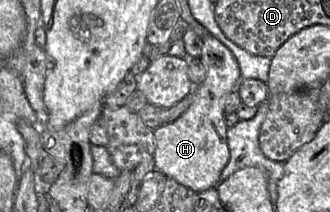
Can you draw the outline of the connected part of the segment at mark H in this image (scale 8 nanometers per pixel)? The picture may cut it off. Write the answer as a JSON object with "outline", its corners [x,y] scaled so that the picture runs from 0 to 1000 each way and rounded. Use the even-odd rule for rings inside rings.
{"outline":[[[639,160],[612,179],[606,278],[624,321],[624,363],[603,406],[588,410],[582,429],[585,467],[576,500],[533,566],[485,590],[464,618],[470,665],[470,717],[464,736],[470,792],[506,835],[527,844],[597,910],[658,882],[667,858],[670,811],[694,764],[691,599],[679,566],[679,495],[688,453],[718,420],[733,377],[727,321],[706,250]]]}

